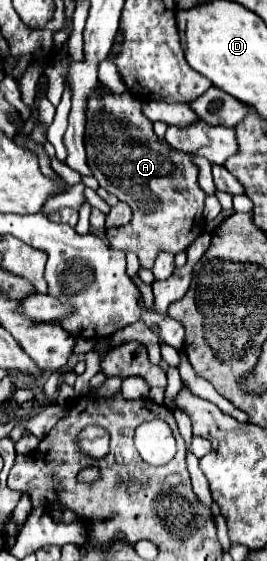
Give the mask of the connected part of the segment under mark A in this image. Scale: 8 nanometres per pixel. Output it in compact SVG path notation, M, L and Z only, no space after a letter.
M93 94L87 116L87 158L93 176L101 188L115 194L133 208L133 218L125 226L107 228L107 240L113 248L135 252L143 268L152 269L159 250L173 254L187 250L201 236L205 218L205 192L197 182L197 166L187 154L173 150L159 140L141 112L141 102L131 94Z

